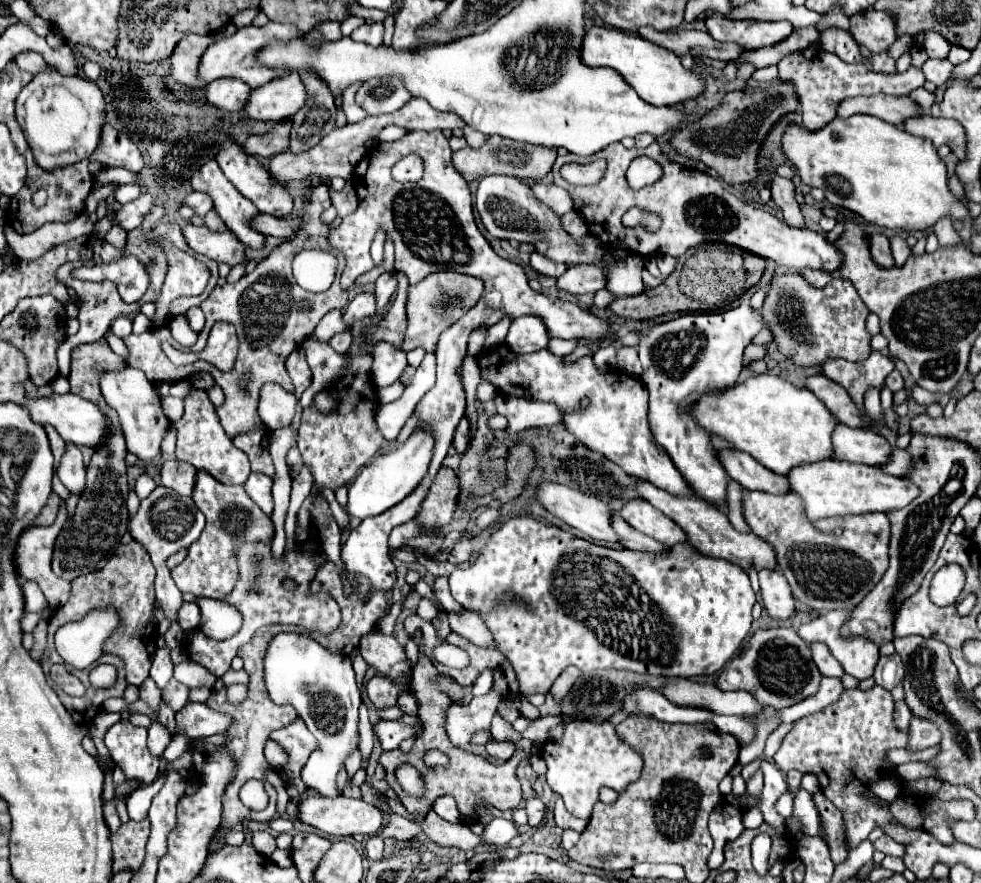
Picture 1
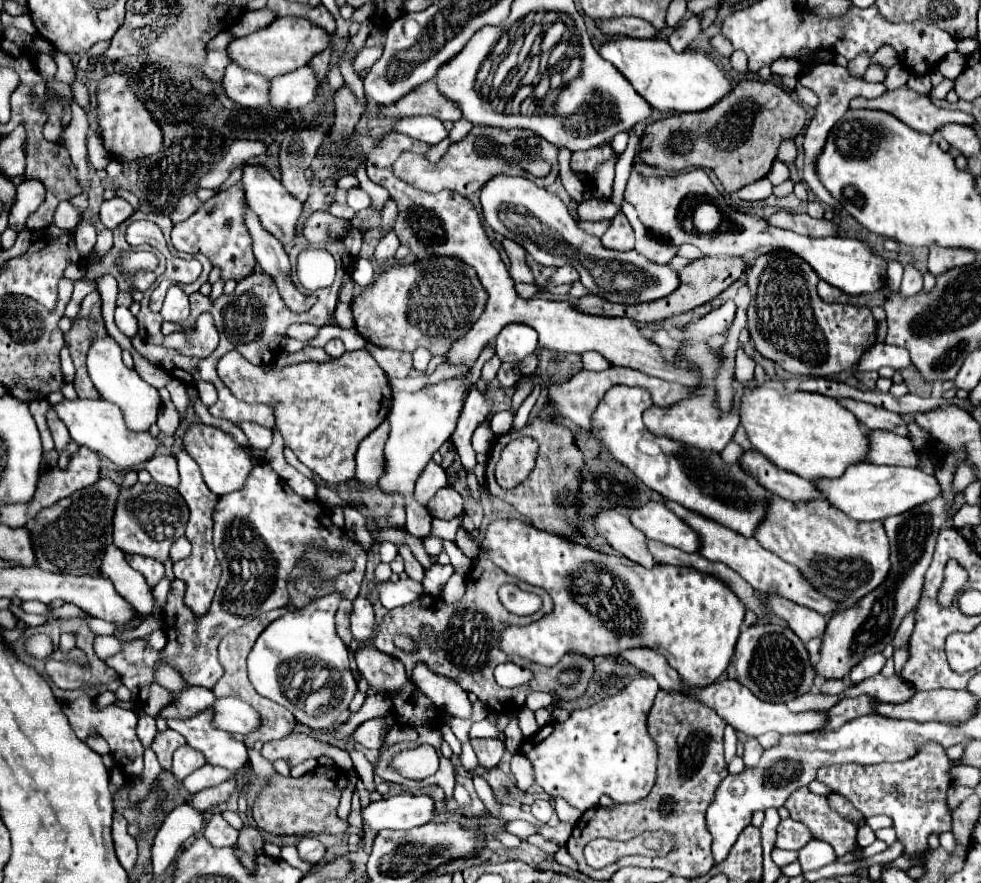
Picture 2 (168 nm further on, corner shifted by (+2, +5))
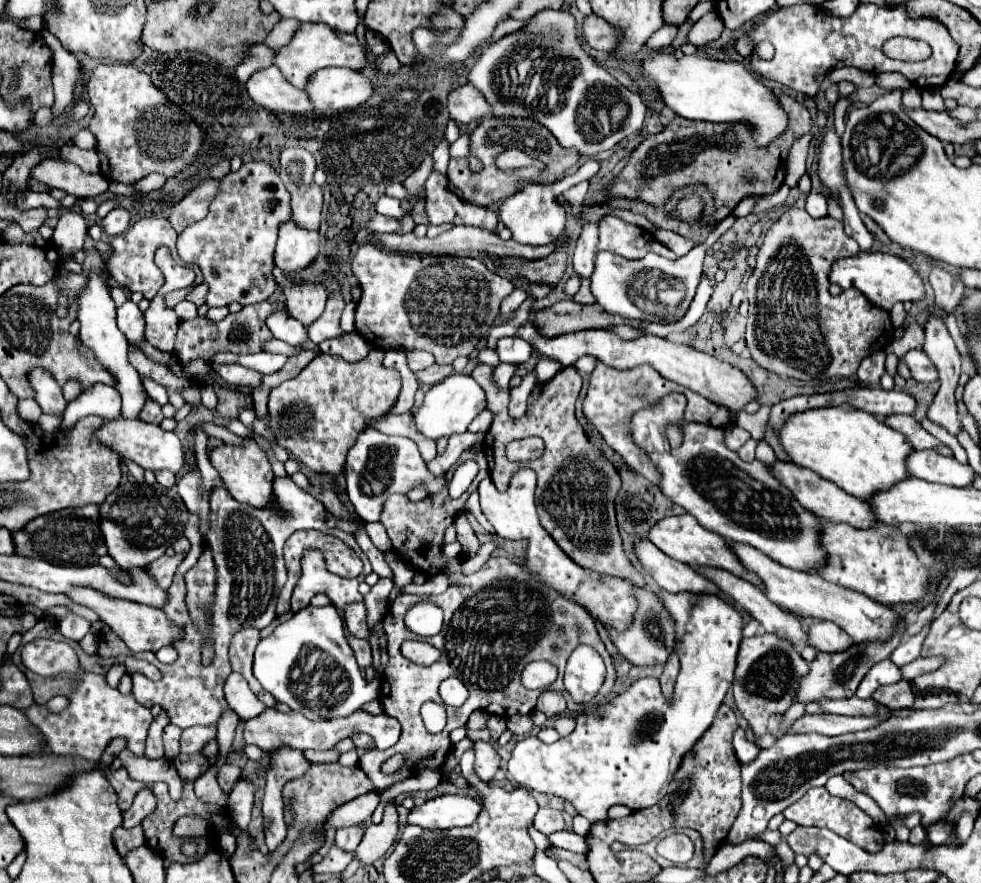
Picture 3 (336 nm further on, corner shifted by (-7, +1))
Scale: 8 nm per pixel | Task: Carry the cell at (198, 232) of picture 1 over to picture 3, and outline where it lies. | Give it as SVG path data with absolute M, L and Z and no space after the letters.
M249 161L237 173L223 177L207 217L189 225L177 241L179 257L185 263L197 263L203 271L205 283L209 285L205 301L209 307L229 305L233 301L251 305L273 295L277 283L271 269L277 229L289 217L289 193L269 163Z

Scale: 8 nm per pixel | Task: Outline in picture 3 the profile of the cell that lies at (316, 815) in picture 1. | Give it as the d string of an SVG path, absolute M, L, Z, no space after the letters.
M439 795L433 799L427 799L423 805L415 805L407 813L407 825L419 825L423 829L451 829L451 827L465 827L471 825L481 811L481 803L467 795Z

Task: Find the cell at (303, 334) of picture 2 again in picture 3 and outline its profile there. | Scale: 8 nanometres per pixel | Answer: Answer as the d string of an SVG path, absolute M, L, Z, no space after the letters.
M285 313L269 315L267 327L271 329L275 339L281 339L281 341L285 341L289 345L301 345L301 343L305 343L309 339L307 329L299 321L287 317Z

